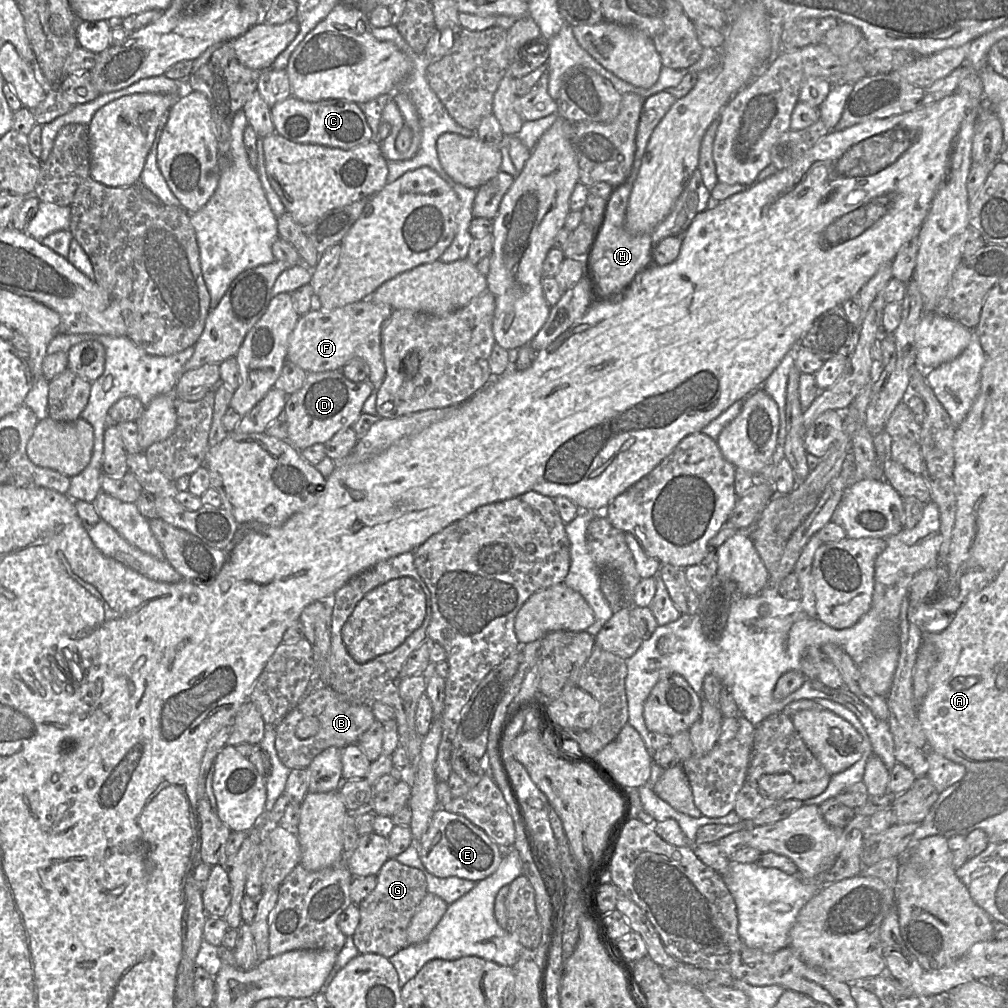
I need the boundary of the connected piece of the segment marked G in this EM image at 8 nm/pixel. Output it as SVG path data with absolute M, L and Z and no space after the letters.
M389 858L383 864L376 877L376 887L358 904L360 921L352 939L360 954L379 954L388 959L409 945L407 928L428 892L424 874L394 858Z

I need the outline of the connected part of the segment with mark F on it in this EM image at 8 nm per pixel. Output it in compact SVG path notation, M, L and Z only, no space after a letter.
M370 298L347 304L334 310L314 306L300 316L289 336L287 361L306 372L341 370L353 359L362 359L369 368L368 380L373 390L379 390L385 378L385 365L381 348L381 332L393 309L385 304L375 304Z

